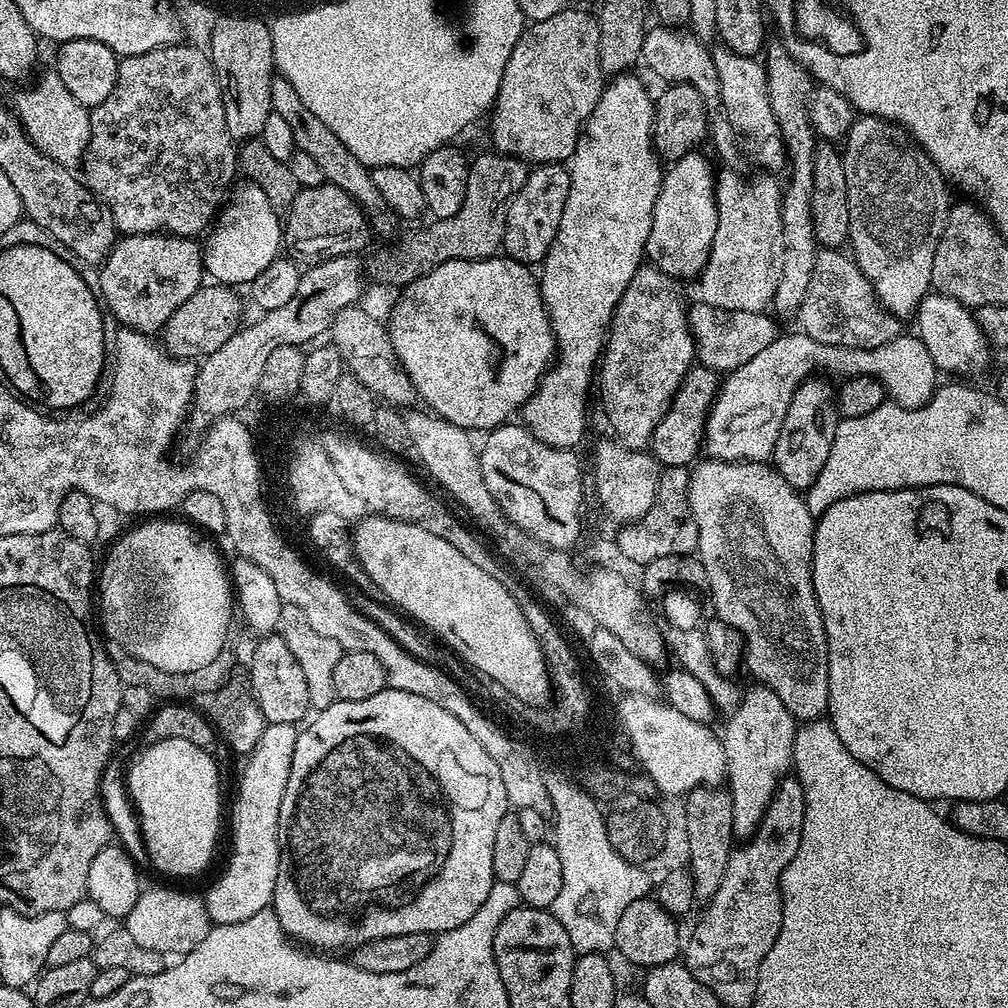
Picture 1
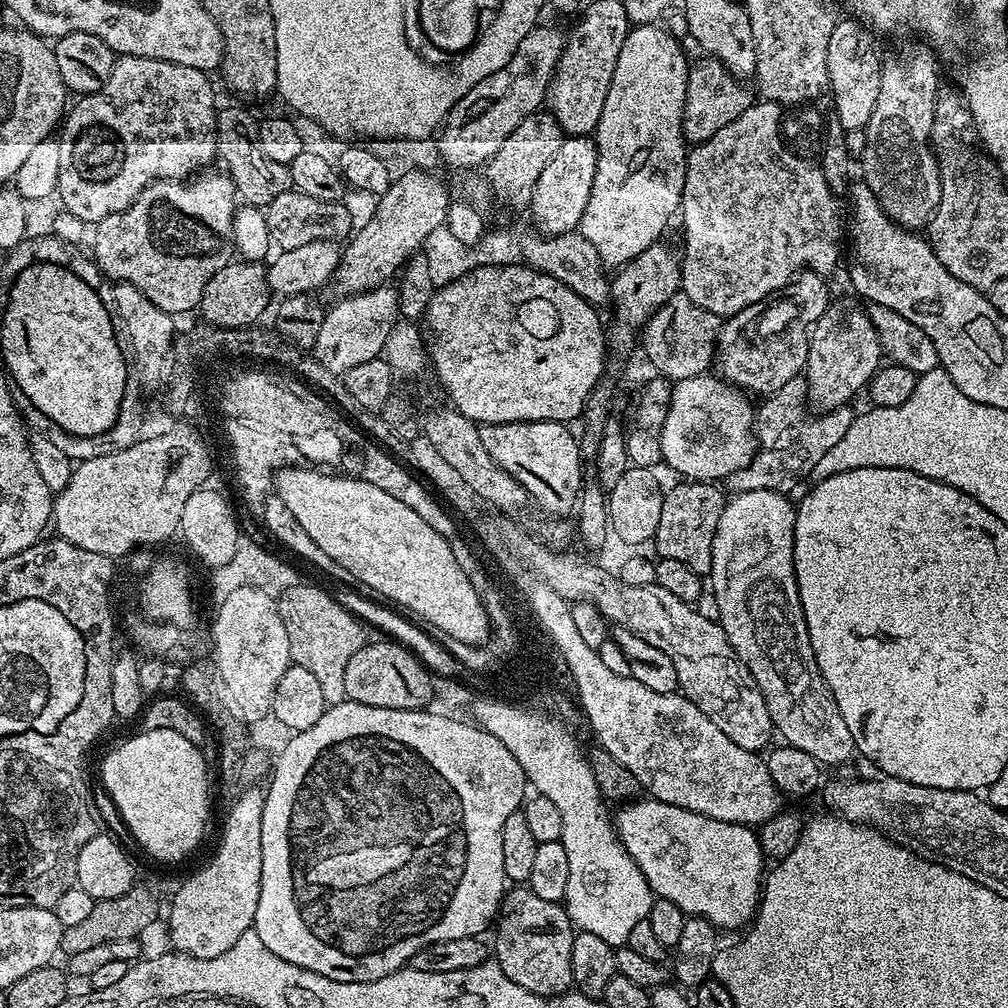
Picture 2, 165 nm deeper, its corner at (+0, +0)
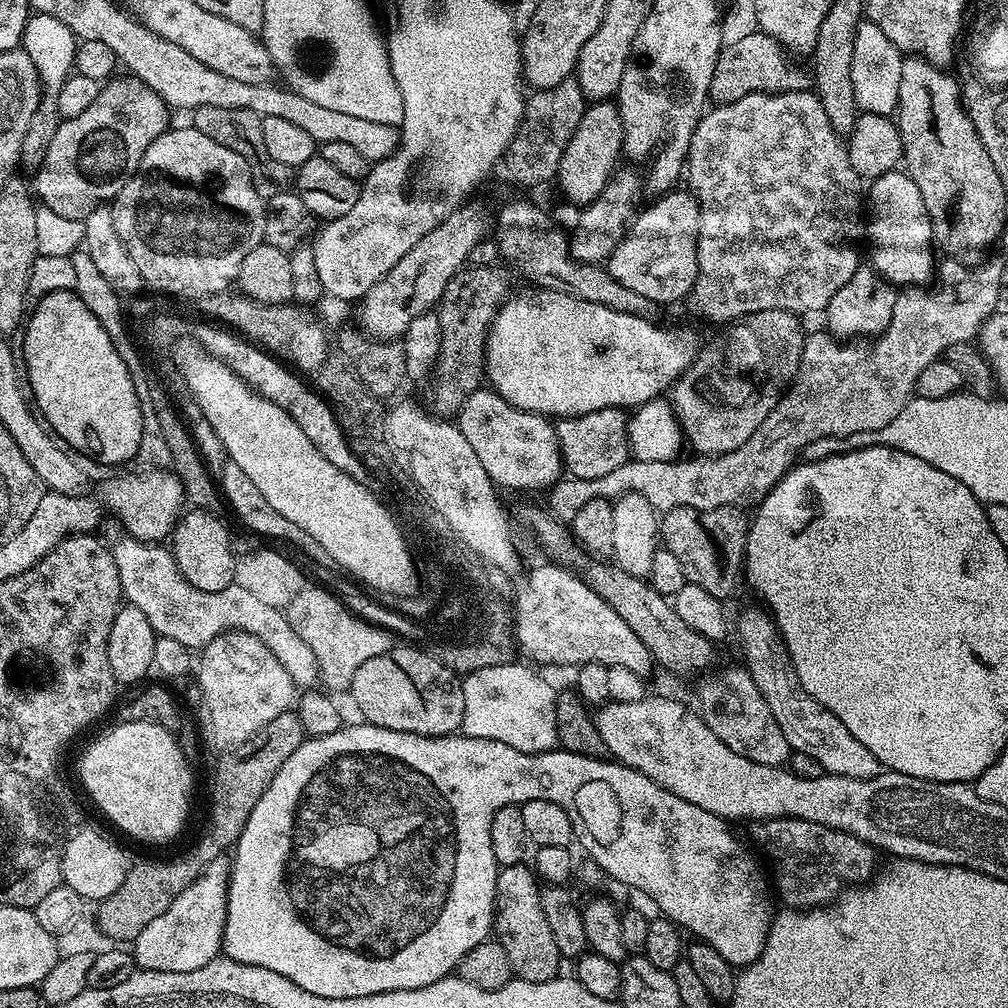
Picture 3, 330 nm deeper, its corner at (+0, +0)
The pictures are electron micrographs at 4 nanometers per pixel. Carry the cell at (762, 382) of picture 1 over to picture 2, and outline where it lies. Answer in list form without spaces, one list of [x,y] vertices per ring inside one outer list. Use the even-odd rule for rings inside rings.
[[[716,374],[675,381],[666,420],[662,422],[661,461],[688,482],[727,481],[752,461],[754,404],[751,402],[749,393],[733,388]]]

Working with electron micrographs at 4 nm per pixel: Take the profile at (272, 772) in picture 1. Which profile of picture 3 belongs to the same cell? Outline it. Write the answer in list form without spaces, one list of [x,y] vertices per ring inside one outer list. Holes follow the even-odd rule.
[[[221,858],[210,862],[206,870],[174,902],[166,914],[158,914],[134,942],[134,964],[145,972],[189,972],[206,966],[221,955],[224,923],[228,905],[230,864]]]

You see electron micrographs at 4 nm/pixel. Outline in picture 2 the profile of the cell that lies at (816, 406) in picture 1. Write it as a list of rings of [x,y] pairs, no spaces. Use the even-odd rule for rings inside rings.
[[[829,303],[828,309],[818,318],[818,322],[812,328],[808,339],[808,360],[804,364],[802,373],[808,382],[808,398],[813,405],[817,404],[820,412],[829,412],[835,408],[851,405],[856,395],[863,393],[877,368],[882,364],[882,349],[880,347],[880,335],[874,330],[867,311],[856,304]]]

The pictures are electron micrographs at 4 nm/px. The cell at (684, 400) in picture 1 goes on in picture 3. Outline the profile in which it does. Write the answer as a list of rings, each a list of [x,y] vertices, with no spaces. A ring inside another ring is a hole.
[[[603,408],[594,410],[590,414],[557,419],[554,427],[563,471],[569,477],[577,476],[593,480],[602,478],[602,474],[610,474],[610,470],[625,464],[630,459],[628,422],[629,417],[622,408]]]

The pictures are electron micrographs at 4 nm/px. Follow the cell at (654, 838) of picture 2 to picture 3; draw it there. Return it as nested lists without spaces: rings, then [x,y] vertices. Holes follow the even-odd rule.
[[[367,722],[359,723],[352,724],[349,728],[348,725],[342,726],[334,730],[334,734],[304,739],[298,750],[294,750],[294,754],[290,754],[290,758],[282,762],[282,770],[274,774],[266,794],[258,798],[258,806],[254,806],[242,834],[237,838],[230,856],[228,905],[222,945],[223,955],[229,956],[234,962],[274,970],[274,974],[290,978],[294,986],[310,990],[310,994],[318,994],[318,998],[366,998],[370,994],[414,990],[453,975],[459,969],[462,958],[466,958],[466,954],[470,954],[474,946],[489,939],[494,928],[498,865],[494,850],[490,847],[492,816],[506,806],[519,806],[527,800],[558,802],[558,806],[562,806],[562,810],[570,814],[570,822],[576,835],[575,843],[581,844],[588,851],[587,859],[605,877],[613,876],[618,883],[652,896],[653,902],[664,911],[661,913],[667,919],[685,933],[693,932],[697,941],[714,946],[714,950],[718,950],[718,954],[722,954],[728,964],[747,966],[756,961],[758,954],[762,954],[774,915],[774,896],[770,891],[769,877],[761,861],[752,857],[753,849],[747,843],[744,845],[728,829],[731,828],[729,821],[710,814],[710,810],[702,810],[702,806],[694,806],[694,802],[686,802],[678,798],[678,794],[670,794],[670,790],[658,786],[658,782],[646,778],[646,774],[619,762],[595,760],[577,752],[563,750],[519,752],[514,750],[514,746],[506,746],[506,742],[491,738],[474,738],[463,734],[419,736],[386,730]]]

